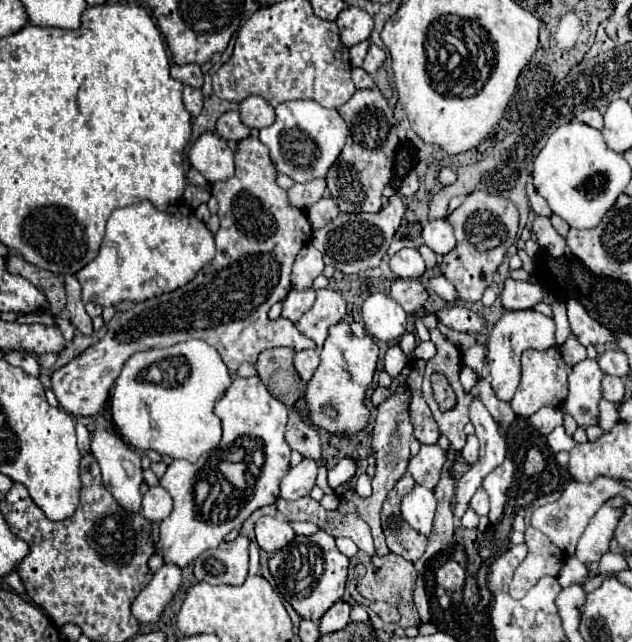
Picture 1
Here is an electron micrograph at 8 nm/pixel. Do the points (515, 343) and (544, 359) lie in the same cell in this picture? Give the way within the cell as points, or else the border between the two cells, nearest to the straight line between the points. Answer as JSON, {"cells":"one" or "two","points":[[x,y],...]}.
{"cells":"two","points":[[510,403],[520,384],[522,374],[520,359],[522,353],[528,349],[547,350],[547,348],[556,345]]}

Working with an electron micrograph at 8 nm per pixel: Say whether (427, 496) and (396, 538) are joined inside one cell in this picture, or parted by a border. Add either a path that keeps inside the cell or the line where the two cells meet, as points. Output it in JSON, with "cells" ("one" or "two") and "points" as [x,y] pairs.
{"cells":"two","points":[[416,483],[413,490],[401,500],[401,512],[409,526],[412,526],[420,535],[428,536]]}

